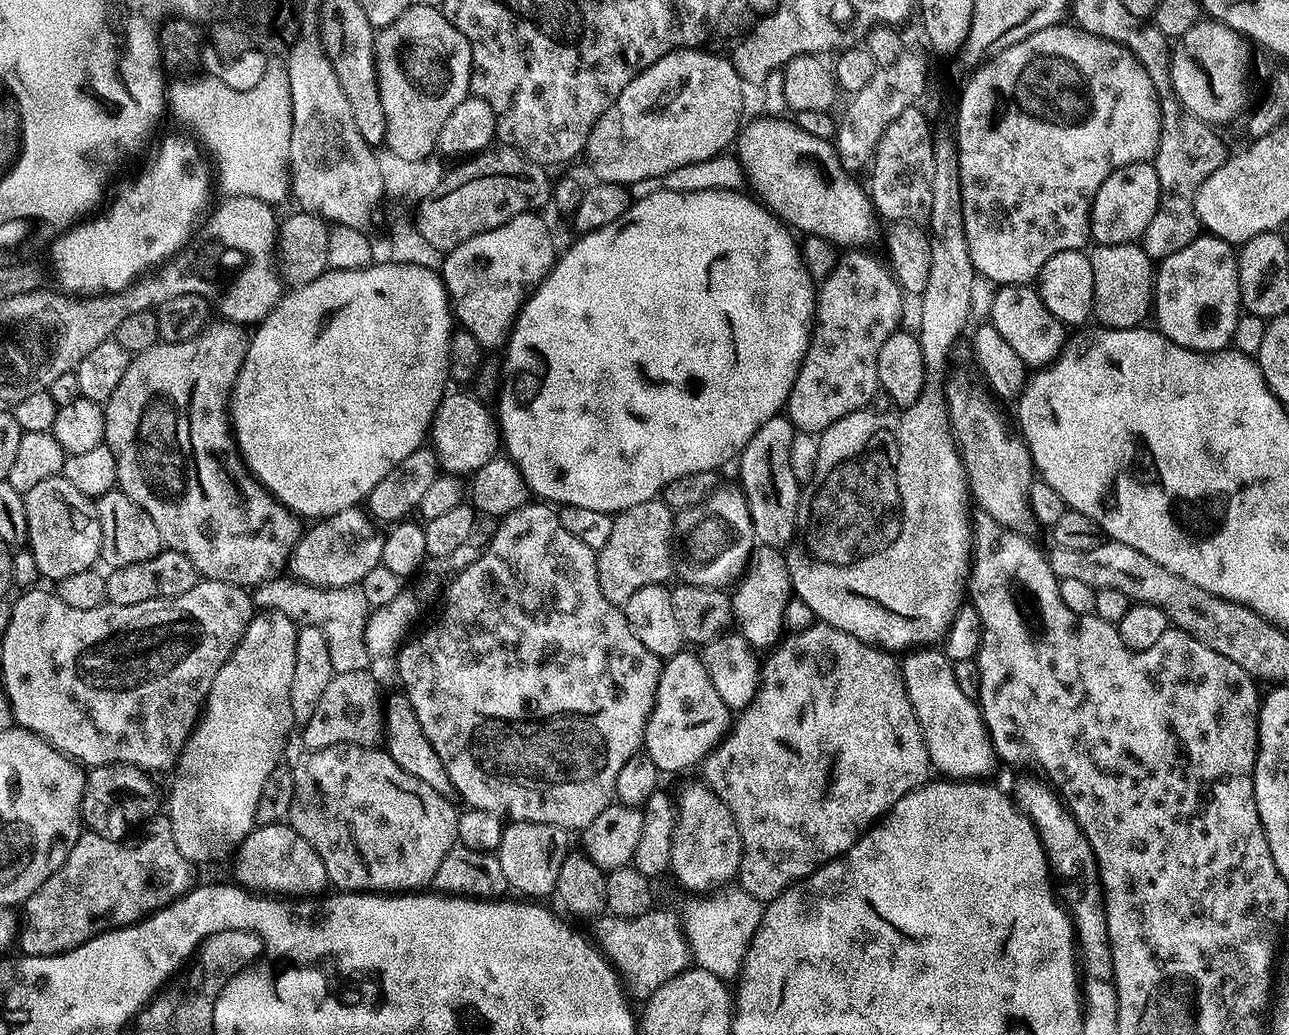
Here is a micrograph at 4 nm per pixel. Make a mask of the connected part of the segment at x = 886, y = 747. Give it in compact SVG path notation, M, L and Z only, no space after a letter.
M812 622L809 628L802 629L793 640L787 640L785 639L769 655L773 655L769 660L763 661L760 689L756 692L751 707L741 711L735 717L728 736L717 744L702 761L705 776L703 779L711 785L716 795L723 799L724 805L728 807L738 826L738 834L742 842L739 887L743 888L746 894L750 894L755 900L761 902L773 900L791 884L795 884L798 880L805 880L810 873L815 872L823 864L828 864L837 856L842 856L851 850L857 840L880 817L886 815L903 796L929 783L928 772L933 771L932 759L924 741L924 732L920 729L920 719L916 717L916 711L904 685L901 665L893 653L885 652L871 644L863 644L858 638L823 622Z

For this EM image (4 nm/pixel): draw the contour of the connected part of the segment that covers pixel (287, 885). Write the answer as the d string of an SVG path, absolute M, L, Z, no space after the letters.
M287 822L260 824L253 827L252 833L236 849L234 853L235 860L235 883L239 887L251 890L256 894L271 894L276 898L288 898L284 896L316 896L323 888L327 889L329 887L326 866L322 866L322 858L318 858L314 846L310 846L310 842L306 842L306 838L302 838L302 834L295 832L291 824Z

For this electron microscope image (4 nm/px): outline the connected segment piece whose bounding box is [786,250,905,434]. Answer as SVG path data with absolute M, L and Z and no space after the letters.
M865 251L849 252L852 252L849 256L844 254L839 257L835 270L818 288L814 331L808 341L804 364L798 370L798 378L794 378L786 405L786 415L797 433L819 434L851 412L861 411L865 407L864 403L878 392L878 350L882 350L882 342L886 342L886 338L890 338L890 334L901 327L900 307L905 297L896 278L885 265L884 269L878 261L862 253Z

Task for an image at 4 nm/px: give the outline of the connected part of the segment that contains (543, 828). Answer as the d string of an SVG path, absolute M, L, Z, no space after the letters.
M525 820L505 823L502 842L498 849L505 885L509 889L517 888L524 898L551 897L556 890L562 862L570 851L568 836L569 833L565 829L553 824Z

